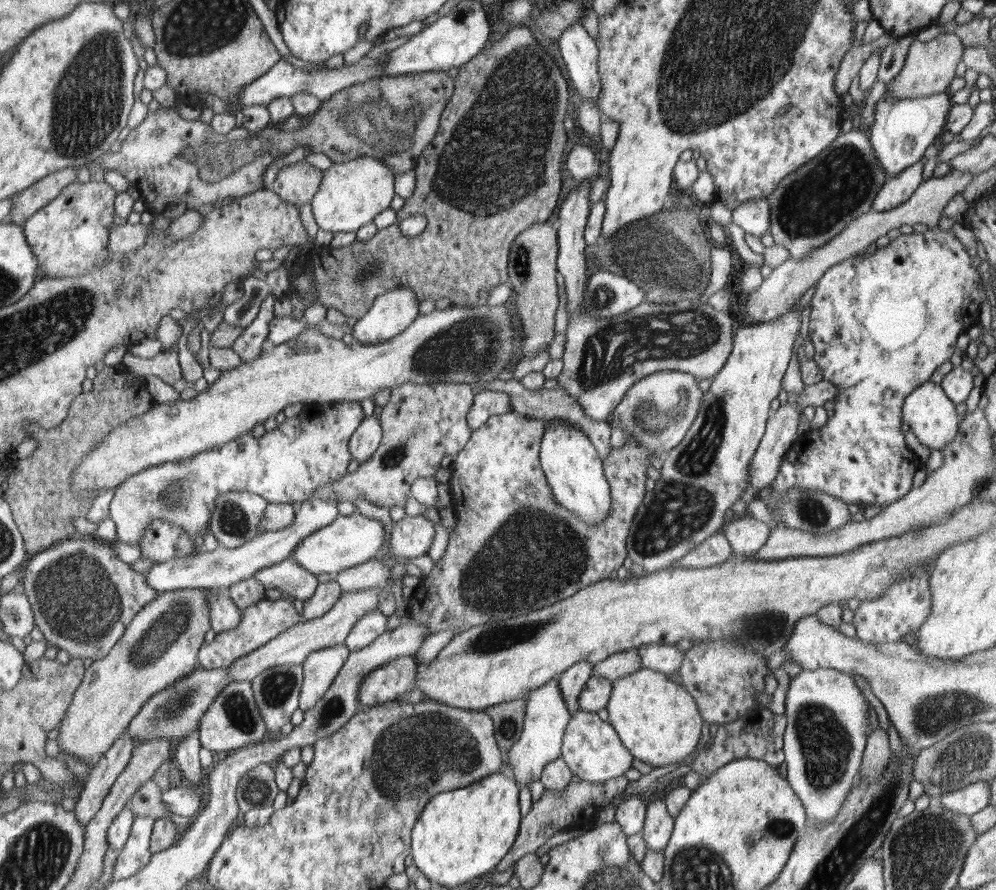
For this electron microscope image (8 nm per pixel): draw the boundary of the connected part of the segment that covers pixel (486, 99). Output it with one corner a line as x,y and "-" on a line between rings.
528,23
514,26
494,46
484,50
481,54
474,56
474,59
459,67
459,75
454,77
454,84
456,84
456,80
458,80
458,86
460,86
460,94
454,95
454,98
450,99
449,106
445,108
441,118
440,130
438,130
432,142
429,143
429,146
421,153
421,167
416,174
414,193
405,199
405,205
396,211
398,223
417,213
426,216
426,220
429,220
429,222
424,231
414,238
405,237
400,232
398,223
394,223
385,229
378,230
371,240
364,242
355,240
350,245
352,256
344,259
342,259
344,252
340,249
333,250
330,246
315,246
309,254
309,274
315,281
316,294
310,296
310,294
296,291
295,287
292,287
286,294
288,298
288,294
297,293
304,299
306,307
314,303
320,303
326,309
334,308
345,316
360,319
370,311
370,308
374,307
379,296
386,294
386,292
406,288
413,289
417,293
418,302
422,304
426,304
426,300
450,300
452,304
457,305
457,308
470,309
471,306
482,304
482,296
486,296
486,290
494,289
496,286
510,281
508,270
510,252
513,252
513,244
522,232
530,228
532,224
546,224
546,222
554,224
554,228
560,227
558,212
564,200
580,184
580,181
575,180
566,168
566,158
571,151
566,151
566,144
570,144
572,137
576,140
580,132
577,132
575,128
572,131
570,131
570,128
566,128
566,117
570,117
570,96
574,96
574,88
570,88
570,80
566,80
566,72
562,72
562,68
558,68
558,60
554,60
554,56
550,56
550,48
546,48
546,44
542,44
542,40
538,40
538,36
534,36
534,30

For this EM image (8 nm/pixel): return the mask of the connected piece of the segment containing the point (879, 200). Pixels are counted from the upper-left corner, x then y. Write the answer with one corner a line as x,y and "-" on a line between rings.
918,161
912,166
906,167
896,176
886,178
886,183
878,189
878,193
872,201
872,210
878,212
889,211
906,202
924,180
922,178
923,166
924,163

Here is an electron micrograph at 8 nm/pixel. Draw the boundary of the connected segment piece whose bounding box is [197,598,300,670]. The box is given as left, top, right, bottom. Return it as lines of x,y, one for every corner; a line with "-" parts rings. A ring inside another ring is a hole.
264,598
242,610
242,622
234,630
218,632
212,643
203,643
198,652
199,666
206,670
225,669
234,661
256,651
258,647
276,639
282,632
289,630
300,620
300,614
294,608
292,600
279,599
271,601

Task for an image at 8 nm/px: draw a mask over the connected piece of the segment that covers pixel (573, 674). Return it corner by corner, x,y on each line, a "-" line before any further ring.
584,660
584,662
577,662
577,664
574,664
559,676
560,689
564,700
566,700
566,708
568,708
570,715
573,716
580,709
578,698
584,685
586,685
586,681
592,674
594,674
593,664
590,664
588,660

